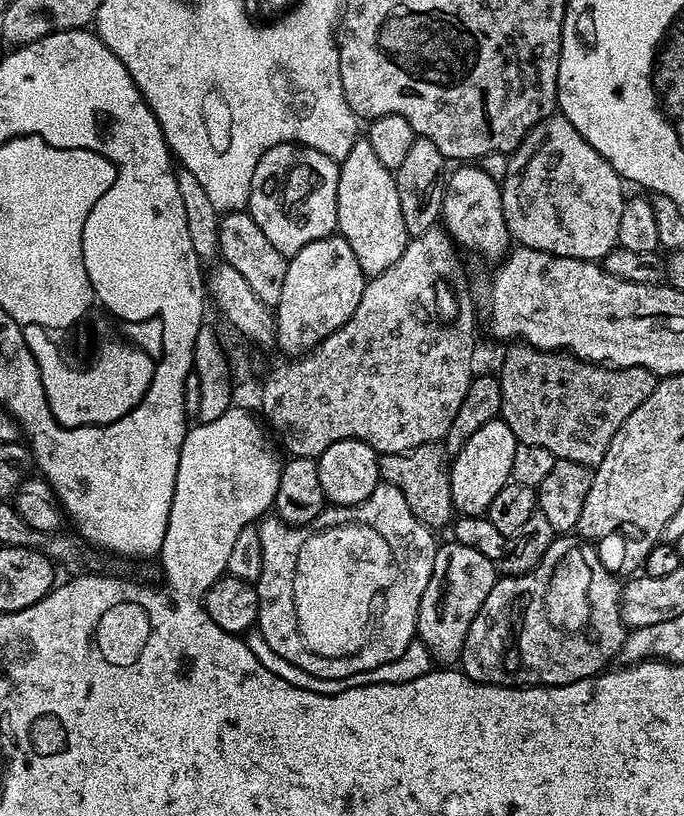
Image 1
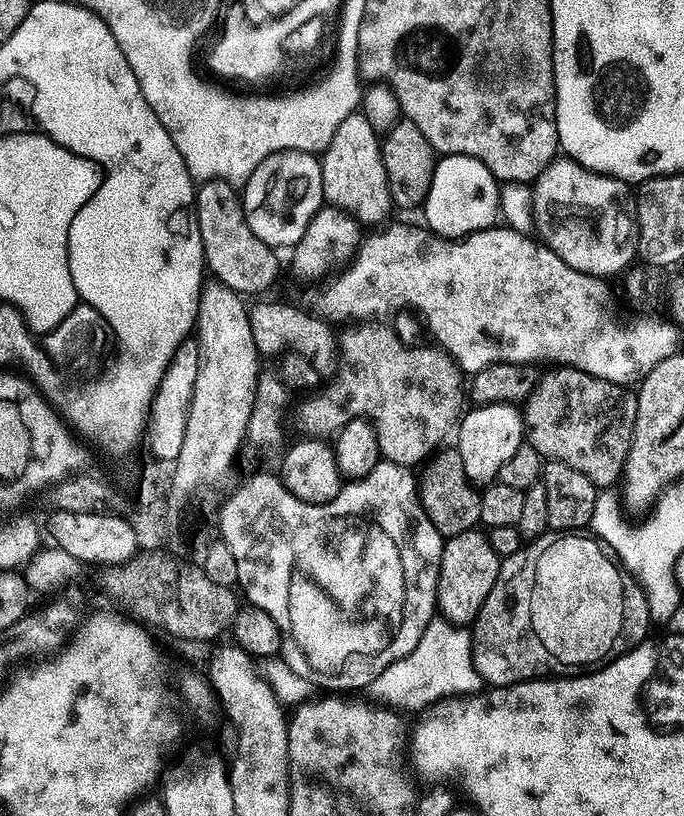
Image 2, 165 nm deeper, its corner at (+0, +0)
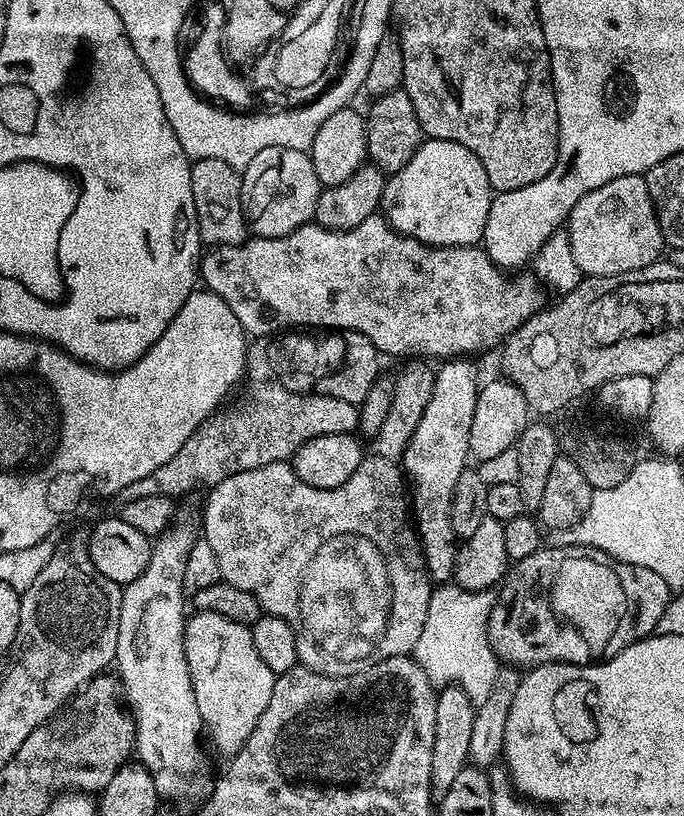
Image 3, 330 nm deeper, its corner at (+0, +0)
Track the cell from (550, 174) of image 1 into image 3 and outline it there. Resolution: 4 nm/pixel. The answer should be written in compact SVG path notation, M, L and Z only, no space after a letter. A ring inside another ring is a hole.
M643 175L638 176L616 176L614 182L606 182L600 184L598 190L590 190L590 194L586 194L581 200L577 200L574 210L570 210L566 221L566 231L570 238L570 250L574 254L574 262L578 262L581 273L584 276L599 276L601 278L607 278L607 276L620 276L616 278L624 278L629 274L640 274L643 268L648 268L656 259L659 258L663 252L666 252L666 245L664 243L664 235L662 230L658 226L658 218L656 217L656 211L652 205L652 199L650 198L650 190L646 186Z

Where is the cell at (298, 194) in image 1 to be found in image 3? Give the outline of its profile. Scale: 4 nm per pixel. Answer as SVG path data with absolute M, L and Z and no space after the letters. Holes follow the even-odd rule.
M266 146L242 169L240 185L244 221L253 237L282 238L303 224L313 223L322 185L318 174L314 174L314 162L308 152Z

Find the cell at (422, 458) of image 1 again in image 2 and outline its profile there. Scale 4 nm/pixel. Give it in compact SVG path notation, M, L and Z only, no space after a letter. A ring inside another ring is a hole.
M441 447L423 465L424 473L419 473L418 476L420 504L426 510L430 522L434 522L438 534L445 538L473 531L480 524L480 492L477 485L466 478L459 447L448 447Z

